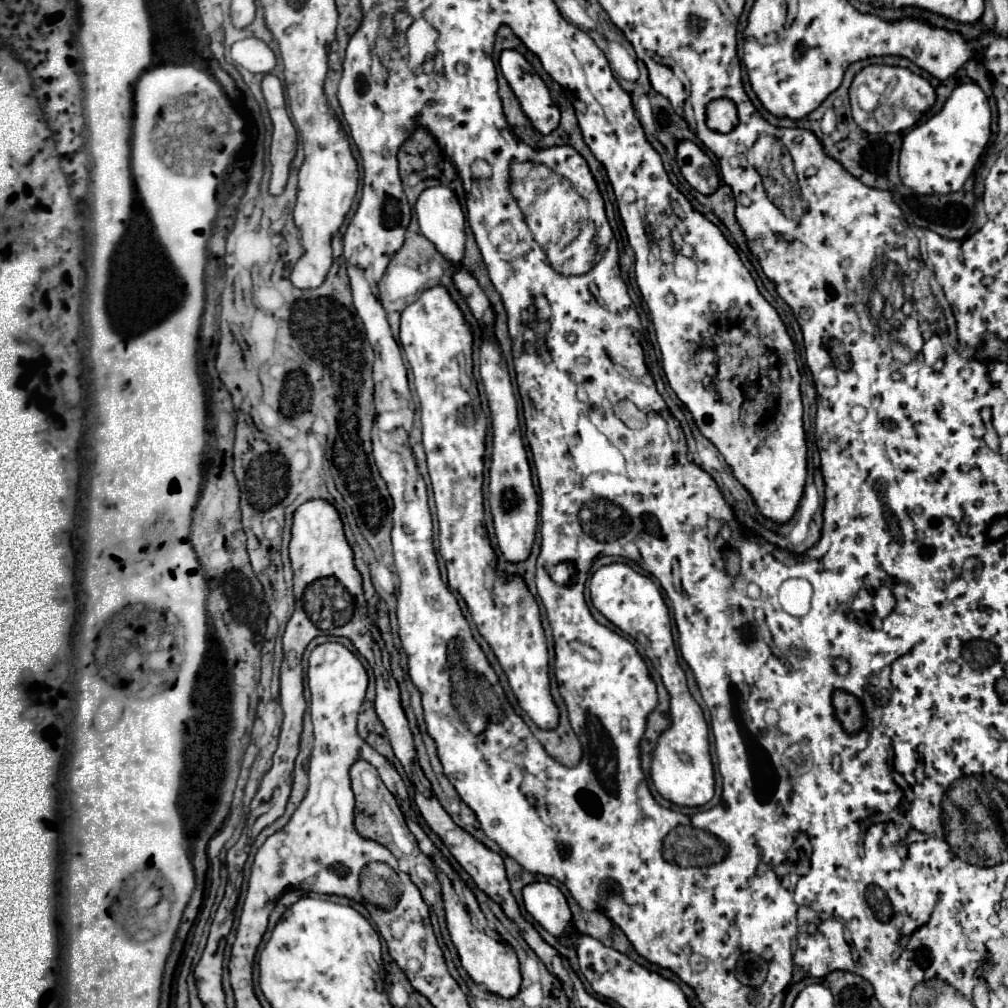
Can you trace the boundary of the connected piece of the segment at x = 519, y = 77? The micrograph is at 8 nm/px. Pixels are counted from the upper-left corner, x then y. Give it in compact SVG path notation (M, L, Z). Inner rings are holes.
M503 51L499 57L499 67L533 127L539 133L549 135L559 125L559 109L553 105L543 79L519 51Z

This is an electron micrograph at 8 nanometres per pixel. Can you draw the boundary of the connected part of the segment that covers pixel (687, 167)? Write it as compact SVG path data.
M693 141L677 145L677 165L685 181L703 195L713 195L719 187L719 173L713 161Z

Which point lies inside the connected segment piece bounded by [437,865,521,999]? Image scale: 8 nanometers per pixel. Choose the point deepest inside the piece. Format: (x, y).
(488, 960)

